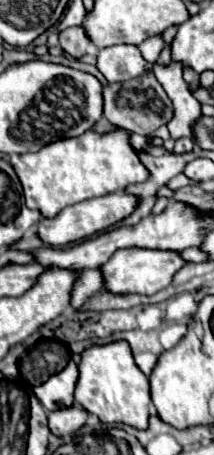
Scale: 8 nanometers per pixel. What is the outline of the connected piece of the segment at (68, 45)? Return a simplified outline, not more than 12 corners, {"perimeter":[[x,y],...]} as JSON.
{"perimeter":[[82,26],[60,32],[60,46],[80,60],[90,40]]}

